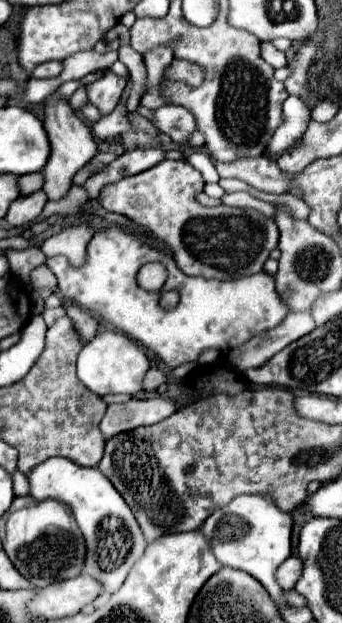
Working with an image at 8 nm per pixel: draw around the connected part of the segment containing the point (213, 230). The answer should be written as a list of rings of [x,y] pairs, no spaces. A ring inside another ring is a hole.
[[[163,160],[157,166],[135,176],[113,182],[101,190],[99,204],[131,218],[150,235],[173,248],[177,266],[187,276],[205,278],[241,278],[263,270],[271,250],[277,248],[279,228],[273,218],[251,208],[201,206],[193,194],[201,190],[201,172],[183,160]]]

